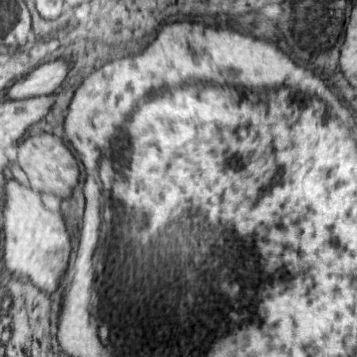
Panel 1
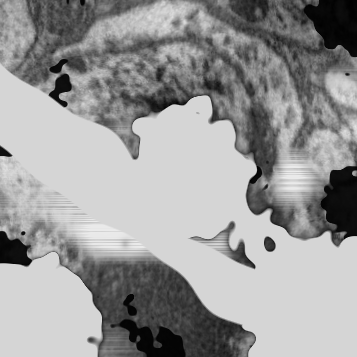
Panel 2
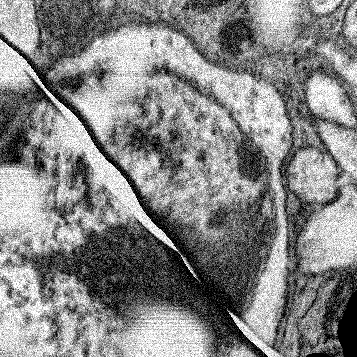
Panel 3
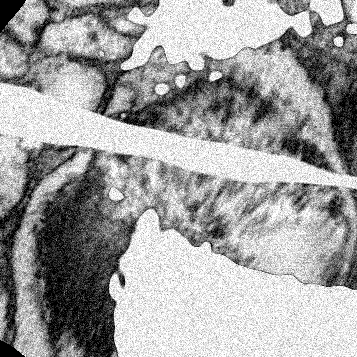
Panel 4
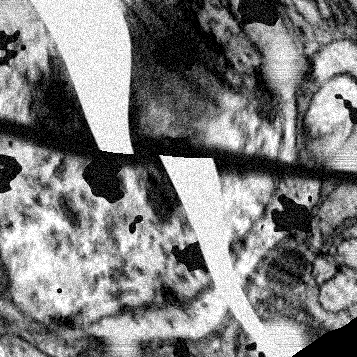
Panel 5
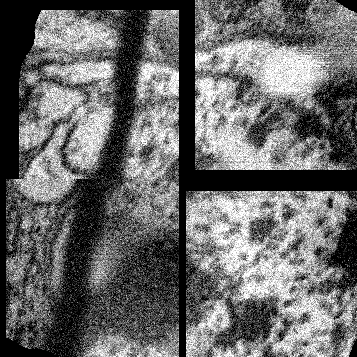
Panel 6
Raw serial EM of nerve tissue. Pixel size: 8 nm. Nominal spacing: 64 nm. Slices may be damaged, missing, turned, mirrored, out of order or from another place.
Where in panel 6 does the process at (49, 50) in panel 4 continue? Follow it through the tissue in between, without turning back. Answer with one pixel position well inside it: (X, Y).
(27, 131)

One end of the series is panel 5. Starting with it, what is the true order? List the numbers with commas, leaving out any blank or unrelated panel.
5, 6, 2, 3, 1, 4

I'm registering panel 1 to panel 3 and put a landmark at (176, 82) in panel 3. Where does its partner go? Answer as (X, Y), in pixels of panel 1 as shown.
(189, 86)

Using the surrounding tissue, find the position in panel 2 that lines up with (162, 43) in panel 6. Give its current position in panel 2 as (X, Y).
(258, 12)

